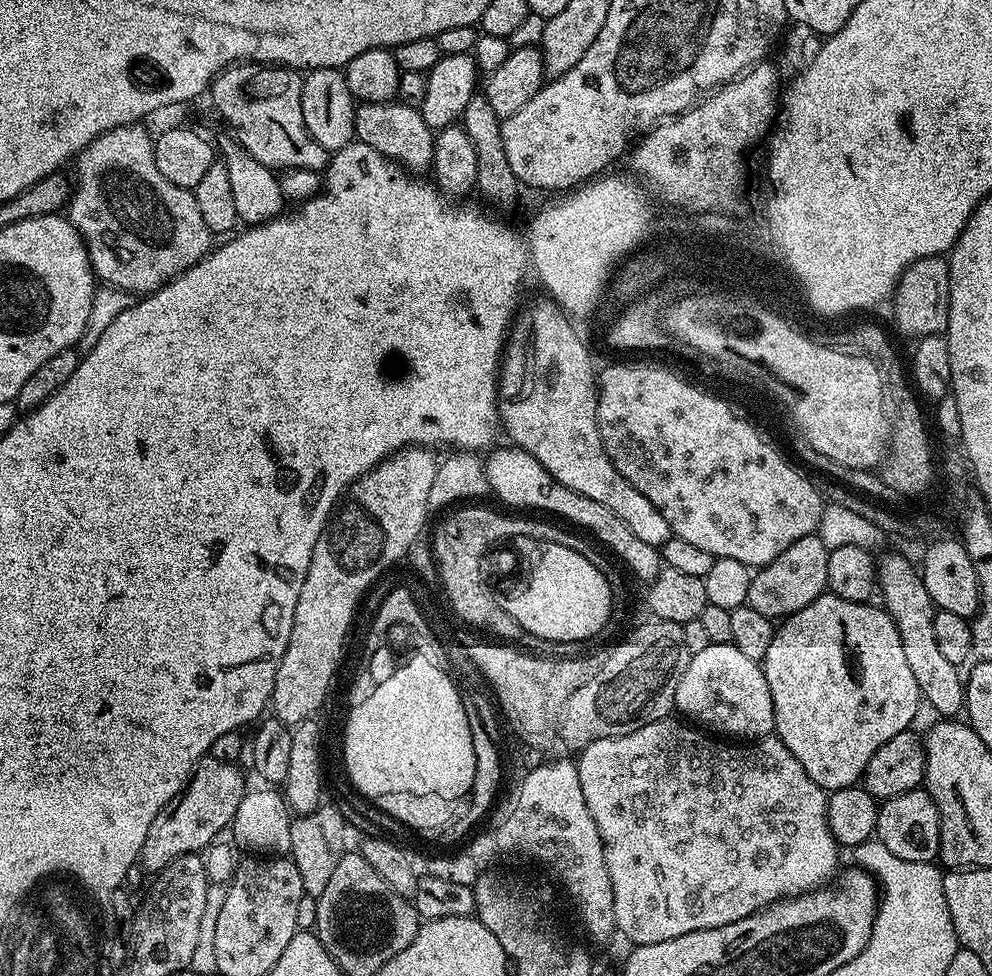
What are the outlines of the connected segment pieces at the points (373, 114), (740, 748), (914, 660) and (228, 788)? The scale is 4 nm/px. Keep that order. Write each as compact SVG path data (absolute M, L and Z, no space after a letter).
M393 98L369 104L360 102L355 105L355 109L355 139L359 143L374 146L374 150L378 150L386 158L395 160L413 173L424 174L431 169L436 137L434 130L426 126L426 118L422 118L419 108L411 108Z
M669 718L650 722L650 726L642 726L642 730L634 730L630 734L598 738L598 742L579 749L578 756L580 760L575 761L575 766L578 782L582 782L582 798L586 798L586 806L590 806L590 814L598 826L600 844L604 848L604 865L612 887L616 932L632 940L633 945L666 942L666 938L679 938L694 930L721 928L785 898L795 898L811 892L813 888L827 885L837 875L836 863L840 856L836 853L838 845L828 825L829 793L820 788L818 782L806 774L806 770L802 770L802 762L798 762L798 758L786 750L779 738L764 738L759 742L725 742L705 734L691 723Z
M892 554L879 561L877 581L880 596L884 598L884 609L891 614L892 620L898 626L902 650L905 651L906 662L917 679L921 697L939 713L939 717L957 717L965 707L964 680L959 667L947 661L943 653L939 652L933 620L936 607L926 591L921 575L917 571L912 572L906 559L898 554Z
M211 758L196 765L184 791L160 811L154 822L150 822L150 834L146 834L139 859L145 873L158 873L179 856L203 853L214 834L231 825L238 802L242 802L246 791L244 776L238 769L236 764L223 764Z

